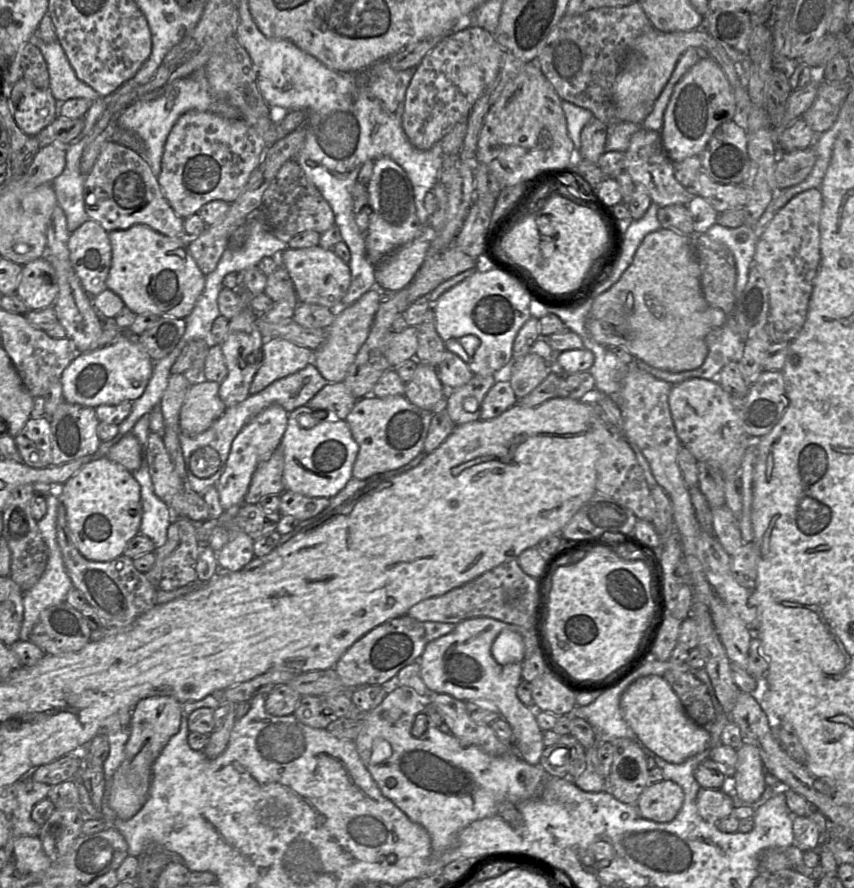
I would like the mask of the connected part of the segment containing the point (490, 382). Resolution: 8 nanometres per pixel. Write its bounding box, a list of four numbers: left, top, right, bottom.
[446,374,495,427]

